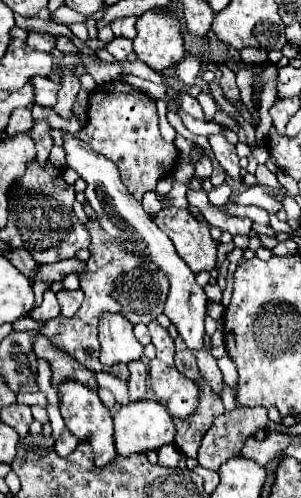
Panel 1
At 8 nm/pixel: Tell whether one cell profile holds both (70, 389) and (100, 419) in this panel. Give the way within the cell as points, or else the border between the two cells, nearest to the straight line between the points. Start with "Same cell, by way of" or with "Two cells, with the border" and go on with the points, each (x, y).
Same cell, by way of (96, 402)

